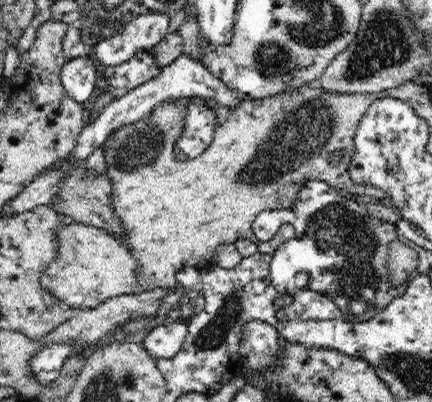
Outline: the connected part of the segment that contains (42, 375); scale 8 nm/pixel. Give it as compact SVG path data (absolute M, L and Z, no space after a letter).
M51 344L39 350L29 365L33 369L33 377L45 386L48 382L54 381L59 376L59 371L65 359L77 352L75 344Z

